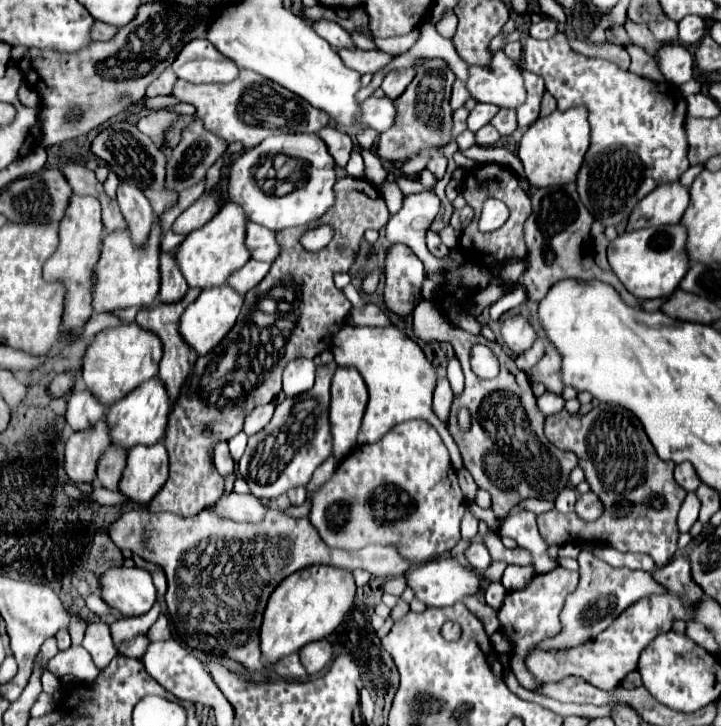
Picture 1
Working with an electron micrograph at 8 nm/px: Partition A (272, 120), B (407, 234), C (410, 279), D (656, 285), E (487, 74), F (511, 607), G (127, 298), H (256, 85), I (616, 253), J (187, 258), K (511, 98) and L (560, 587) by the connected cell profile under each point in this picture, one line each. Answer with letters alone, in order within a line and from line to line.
A H
B
C
D I
E K
F L
G
J

